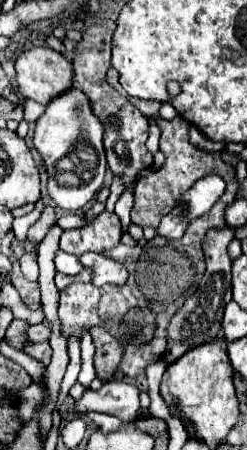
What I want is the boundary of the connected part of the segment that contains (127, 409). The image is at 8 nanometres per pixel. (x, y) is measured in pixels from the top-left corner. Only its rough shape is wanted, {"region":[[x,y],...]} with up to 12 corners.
{"region":[[105,382],[75,400],[75,416],[103,412],[133,422],[139,390]]}

